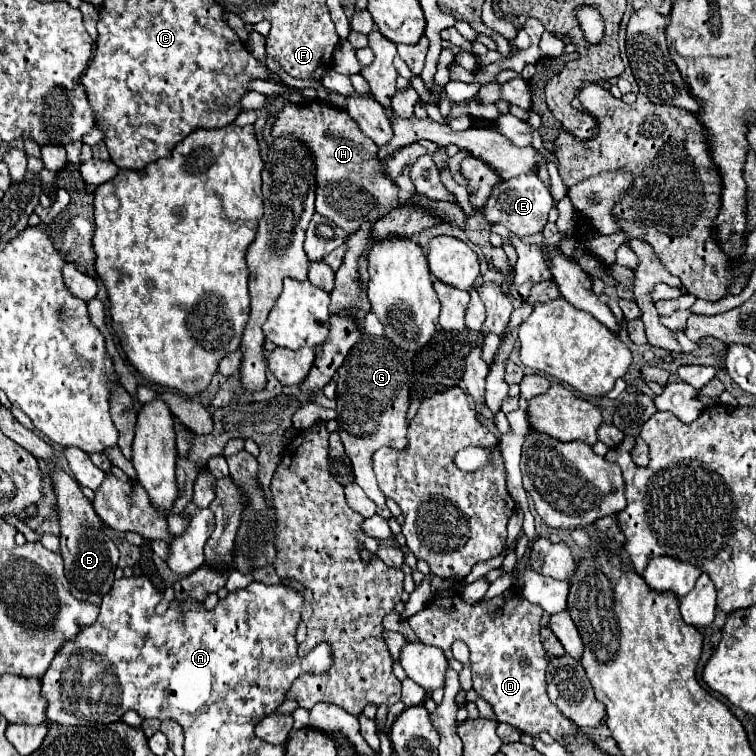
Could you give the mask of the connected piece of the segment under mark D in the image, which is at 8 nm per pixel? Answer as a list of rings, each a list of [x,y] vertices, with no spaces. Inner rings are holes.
[[[508,589],[496,599],[480,601],[464,601],[460,593],[436,597],[422,611],[412,615],[408,623],[422,643],[444,649],[454,671],[460,671],[464,665],[454,659],[450,649],[452,643],[462,639],[468,645],[474,689],[492,705],[498,723],[508,723],[528,735],[550,733],[562,747],[566,747],[566,739],[576,739],[580,729],[570,723],[548,699],[548,657],[540,641],[540,619],[542,607],[524,601],[520,589]],[[494,603],[498,603],[496,609],[492,607]]]

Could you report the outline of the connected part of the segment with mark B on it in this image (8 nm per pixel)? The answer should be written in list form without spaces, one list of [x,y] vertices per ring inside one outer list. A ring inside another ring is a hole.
[[[60,467],[52,471],[54,489],[58,497],[60,511],[60,553],[66,565],[66,577],[72,585],[72,595],[80,601],[88,601],[100,605],[104,595],[110,593],[114,583],[114,569],[118,563],[118,549],[114,541],[100,529],[100,519],[92,507],[92,501],[86,499],[80,485],[64,473]]]

